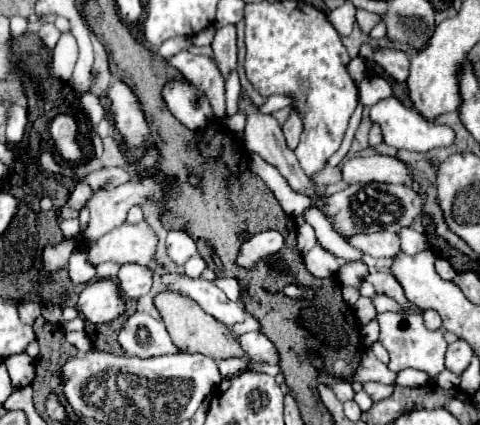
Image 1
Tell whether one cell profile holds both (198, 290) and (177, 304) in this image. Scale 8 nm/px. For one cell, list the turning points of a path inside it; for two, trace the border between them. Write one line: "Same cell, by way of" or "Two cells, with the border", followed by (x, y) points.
Two cells, with the border (167, 290), (189, 297), (208, 315), (214, 317), (222, 325), (226, 325), (227, 328), (232, 329)

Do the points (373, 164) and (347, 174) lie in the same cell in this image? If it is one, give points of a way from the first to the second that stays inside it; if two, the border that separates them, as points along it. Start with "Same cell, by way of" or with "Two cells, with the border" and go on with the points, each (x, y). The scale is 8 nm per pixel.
Same cell, by way of (360, 169)

